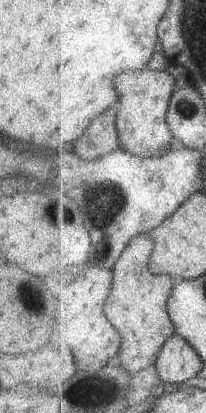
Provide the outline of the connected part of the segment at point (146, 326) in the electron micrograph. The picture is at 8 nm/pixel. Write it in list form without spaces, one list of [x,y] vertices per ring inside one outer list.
[[[150,232],[141,233],[131,239],[131,243],[120,255],[120,261],[115,263],[116,289],[112,291],[106,305],[108,319],[112,321],[112,325],[116,325],[123,337],[122,366],[133,374],[155,365],[166,341],[177,333],[169,304],[173,289],[180,279],[155,274],[151,270],[150,256],[154,246],[155,241]]]

